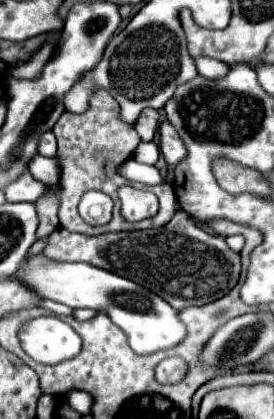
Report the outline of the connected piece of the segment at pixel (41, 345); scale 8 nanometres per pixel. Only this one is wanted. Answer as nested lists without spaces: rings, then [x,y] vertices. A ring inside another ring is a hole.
[[[41,316],[25,322],[19,330],[21,348],[39,364],[59,364],[75,358],[81,350],[77,332],[57,316]]]

